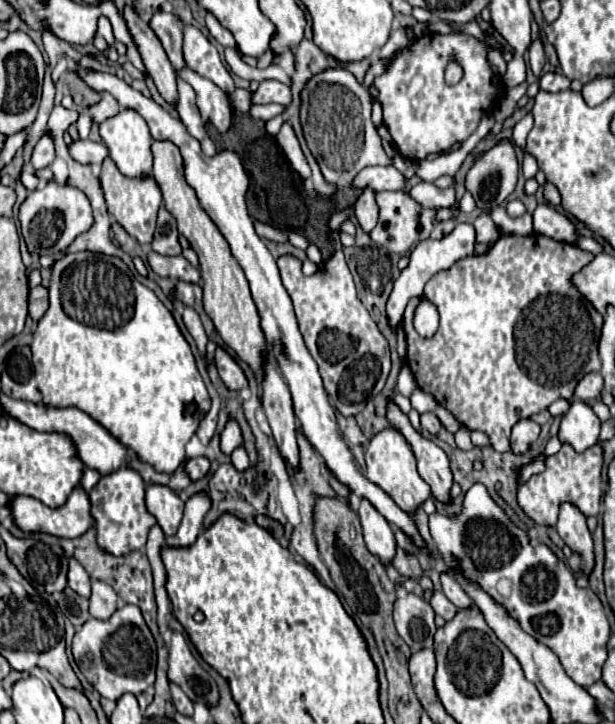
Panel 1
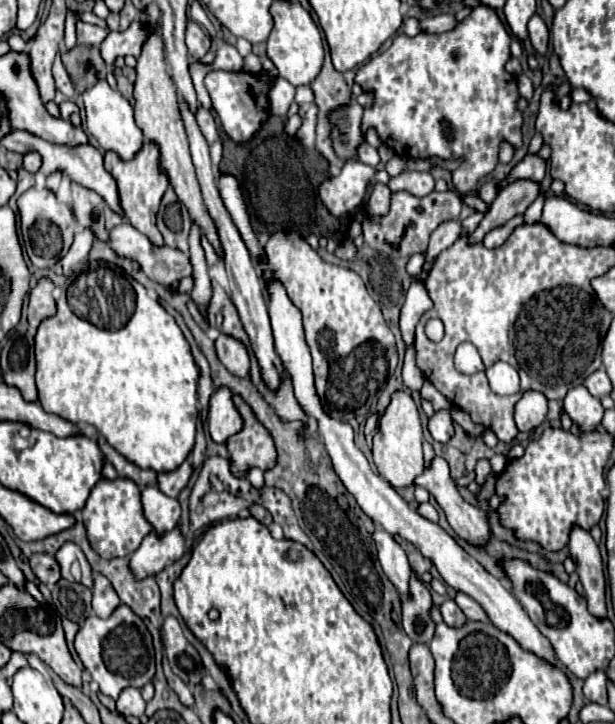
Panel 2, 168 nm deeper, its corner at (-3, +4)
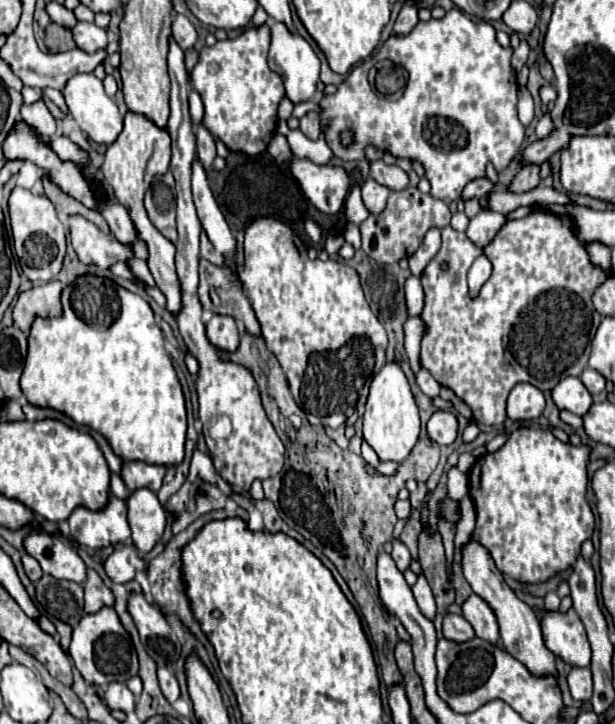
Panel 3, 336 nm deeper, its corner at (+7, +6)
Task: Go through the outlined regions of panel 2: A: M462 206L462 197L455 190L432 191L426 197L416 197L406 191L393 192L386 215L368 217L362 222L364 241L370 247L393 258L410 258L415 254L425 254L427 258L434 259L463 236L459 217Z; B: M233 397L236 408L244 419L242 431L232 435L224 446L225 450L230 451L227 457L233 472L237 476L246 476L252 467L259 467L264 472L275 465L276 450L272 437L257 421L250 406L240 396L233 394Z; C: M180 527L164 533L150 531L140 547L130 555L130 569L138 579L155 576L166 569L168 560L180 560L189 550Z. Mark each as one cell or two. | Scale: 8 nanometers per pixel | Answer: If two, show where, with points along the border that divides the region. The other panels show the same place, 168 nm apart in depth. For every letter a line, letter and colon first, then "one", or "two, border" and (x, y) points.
A: two, border (460, 219), (444, 220), (429, 235), (425, 253)
B: one
C: one

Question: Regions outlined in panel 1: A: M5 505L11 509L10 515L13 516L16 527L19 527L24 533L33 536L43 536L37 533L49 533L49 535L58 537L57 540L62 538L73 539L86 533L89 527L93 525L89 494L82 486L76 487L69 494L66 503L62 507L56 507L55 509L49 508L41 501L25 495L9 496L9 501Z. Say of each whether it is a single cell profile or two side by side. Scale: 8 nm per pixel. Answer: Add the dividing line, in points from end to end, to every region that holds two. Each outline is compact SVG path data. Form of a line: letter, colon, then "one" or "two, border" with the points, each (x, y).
A: one

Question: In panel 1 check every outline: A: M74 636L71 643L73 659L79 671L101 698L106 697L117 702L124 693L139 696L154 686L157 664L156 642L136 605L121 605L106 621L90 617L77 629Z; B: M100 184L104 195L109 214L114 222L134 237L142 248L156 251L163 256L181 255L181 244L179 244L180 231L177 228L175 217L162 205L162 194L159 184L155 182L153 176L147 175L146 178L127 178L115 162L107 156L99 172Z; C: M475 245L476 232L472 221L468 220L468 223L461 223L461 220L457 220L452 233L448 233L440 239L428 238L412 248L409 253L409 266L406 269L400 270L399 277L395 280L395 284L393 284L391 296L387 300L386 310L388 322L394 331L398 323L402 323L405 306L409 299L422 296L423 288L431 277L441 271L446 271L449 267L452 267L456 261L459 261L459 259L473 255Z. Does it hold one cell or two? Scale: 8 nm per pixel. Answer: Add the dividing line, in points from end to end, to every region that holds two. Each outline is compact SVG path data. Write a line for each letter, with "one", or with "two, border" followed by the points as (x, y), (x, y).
A: one
B: two, border (159, 209), (153, 237), (148, 248)
C: one

